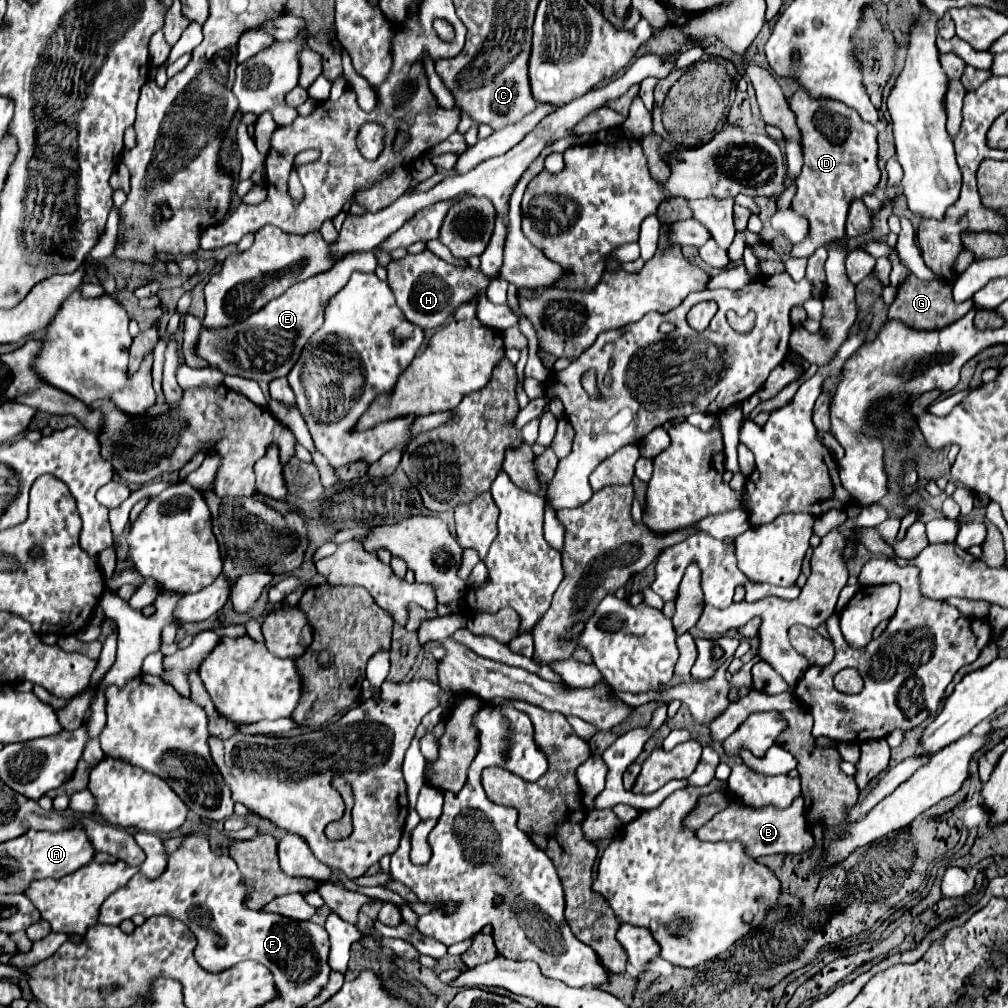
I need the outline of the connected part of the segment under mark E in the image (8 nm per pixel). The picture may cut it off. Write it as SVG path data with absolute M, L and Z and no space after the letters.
M375 251L367 255L347 255L343 263L335 263L321 275L313 275L303 283L295 283L281 297L271 299L261 311L235 323L227 329L201 329L197 353L209 363L217 365L227 375L239 375L257 383L269 383L277 377L285 377L297 363L307 339L323 325L323 307L327 299L341 291L353 271L375 271Z

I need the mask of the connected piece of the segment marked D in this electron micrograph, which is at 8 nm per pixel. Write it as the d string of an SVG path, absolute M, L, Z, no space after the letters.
M797 91L793 97L789 97L789 107L797 115L797 125L801 129L801 145L803 145L803 155L805 155L805 165L795 179L797 191L791 203L791 209L805 217L809 221L809 233L807 237L793 245L791 255L793 257L809 257L813 251L821 245L829 245L831 241L839 241L845 237L845 217L849 203L853 199L863 197L865 193L871 193L875 185L879 183L879 167L877 167L877 127L865 123L855 109L847 107L845 103L831 101L831 99L811 99L807 91Z

